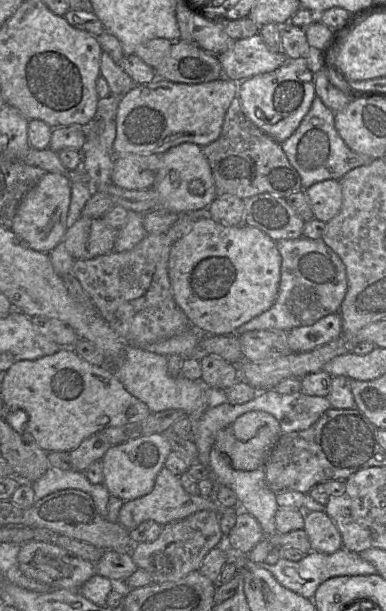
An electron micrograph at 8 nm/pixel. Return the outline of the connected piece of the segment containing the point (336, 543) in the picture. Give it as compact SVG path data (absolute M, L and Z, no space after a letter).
M310 512L305 517L304 528L312 552L332 554L343 548L341 534L326 512Z

